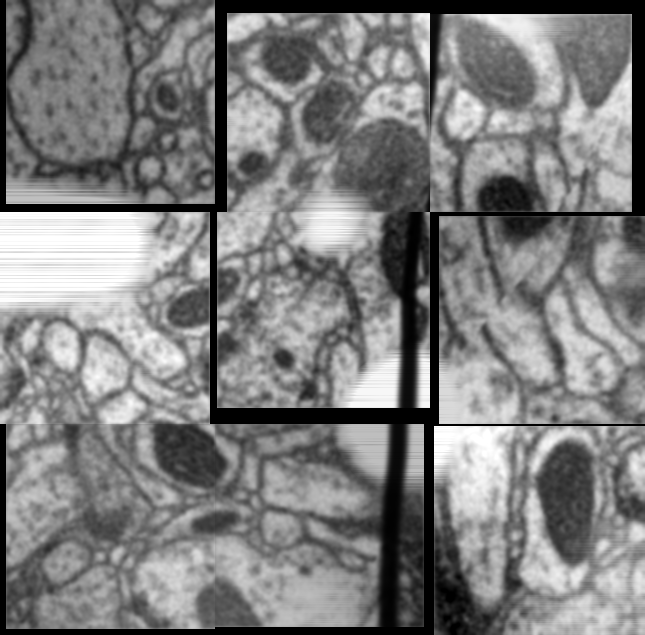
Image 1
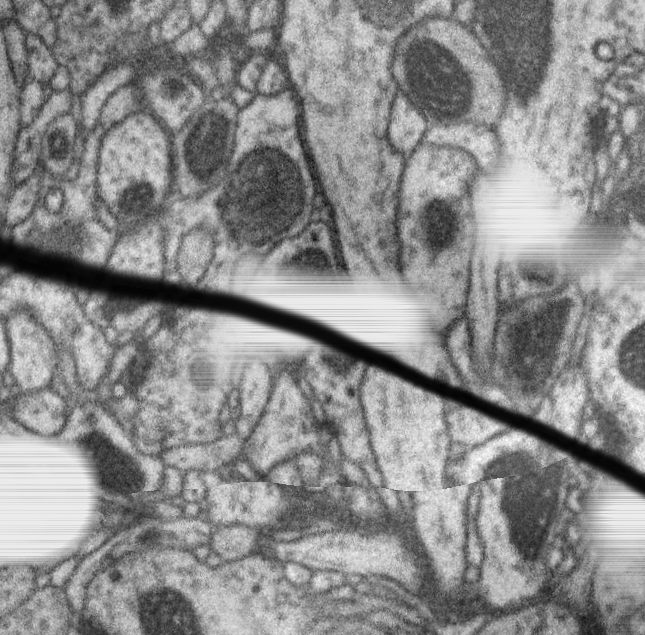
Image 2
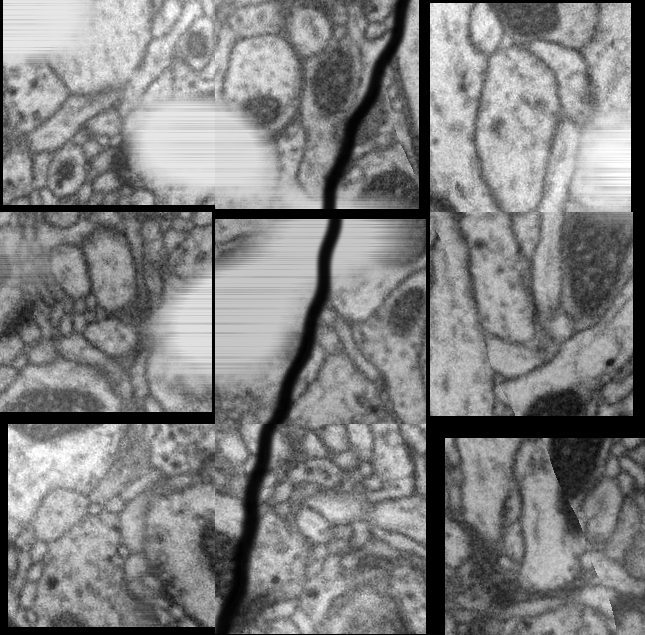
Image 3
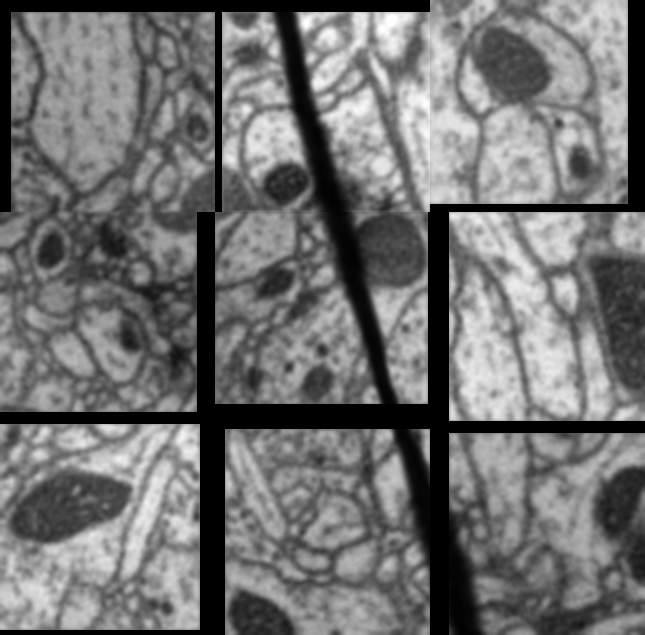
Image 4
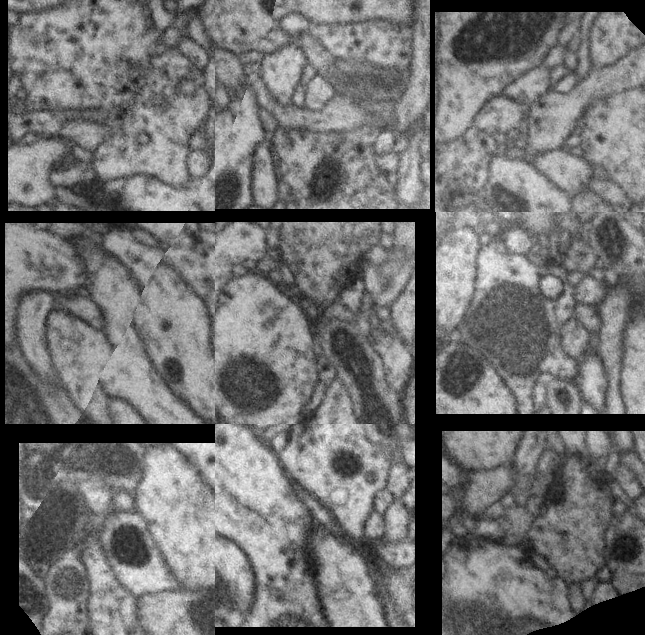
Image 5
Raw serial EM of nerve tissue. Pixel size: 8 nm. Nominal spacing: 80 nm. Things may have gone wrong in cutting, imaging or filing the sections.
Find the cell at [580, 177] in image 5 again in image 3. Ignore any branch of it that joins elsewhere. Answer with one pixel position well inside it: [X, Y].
[67, 264]

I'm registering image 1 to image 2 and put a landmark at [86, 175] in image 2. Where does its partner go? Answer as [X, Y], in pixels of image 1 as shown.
[198, 120]

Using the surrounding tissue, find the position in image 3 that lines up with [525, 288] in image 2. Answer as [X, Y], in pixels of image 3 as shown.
[594, 208]

